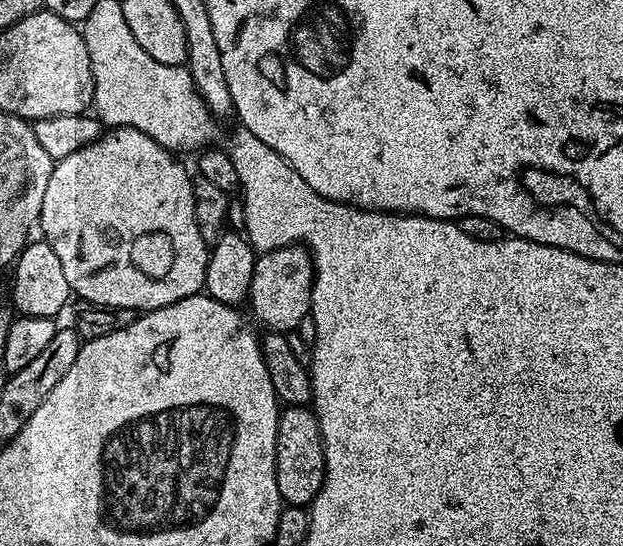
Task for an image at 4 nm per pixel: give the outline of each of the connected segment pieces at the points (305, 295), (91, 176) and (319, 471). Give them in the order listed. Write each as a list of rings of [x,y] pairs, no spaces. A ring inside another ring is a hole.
[[[299,243],[285,244],[273,252],[265,252],[254,266],[254,278],[250,289],[252,312],[260,320],[265,320],[265,329],[287,333],[296,330],[302,318],[312,310],[312,280],[314,269],[312,253]]]
[[[108,128],[92,144],[82,146],[53,163],[50,182],[46,185],[46,195],[42,197],[38,228],[39,231],[44,231],[43,239],[54,250],[54,254],[58,254],[58,262],[62,262],[62,271],[66,273],[66,282],[70,282],[73,293],[77,297],[80,295],[81,301],[99,304],[101,308],[132,308],[137,314],[143,314],[204,292],[210,246],[202,238],[202,230],[198,230],[198,218],[194,214],[193,177],[188,176],[187,170],[176,160],[179,159],[173,153],[154,142],[154,138],[150,138],[150,134],[142,130]]]
[[[288,406],[281,411],[276,477],[280,499],[288,506],[308,506],[324,481],[324,443],[315,411],[308,406]]]

